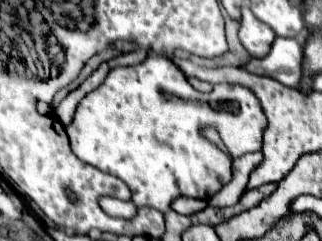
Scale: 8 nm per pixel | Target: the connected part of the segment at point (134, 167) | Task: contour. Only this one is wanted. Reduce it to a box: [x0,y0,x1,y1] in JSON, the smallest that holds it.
[66,55,266,219]

